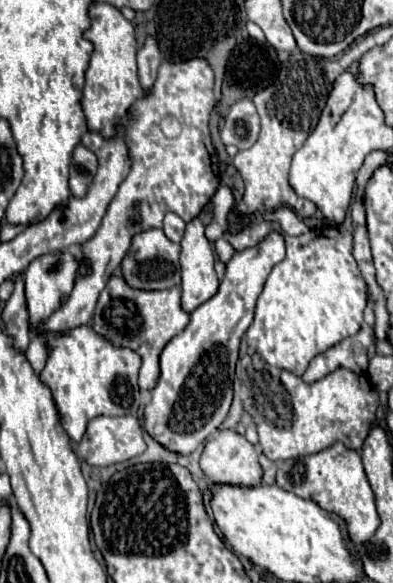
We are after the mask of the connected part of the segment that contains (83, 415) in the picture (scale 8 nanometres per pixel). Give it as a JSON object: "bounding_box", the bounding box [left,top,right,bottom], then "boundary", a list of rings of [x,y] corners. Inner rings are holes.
{"bounding_box":[41,323,141,441],"boundary":[[[91,323],[67,329],[65,333],[47,331],[47,363],[41,381],[51,389],[63,427],[73,441],[85,433],[89,419],[97,415],[137,415],[139,385],[137,371],[141,357],[127,347],[117,347],[99,335]]]}

